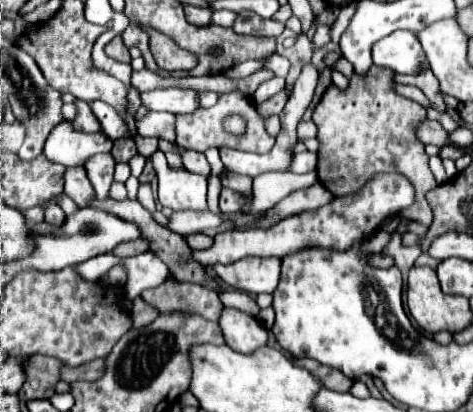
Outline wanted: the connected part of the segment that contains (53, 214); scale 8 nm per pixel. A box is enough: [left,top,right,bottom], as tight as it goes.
[40,201,64,225]

